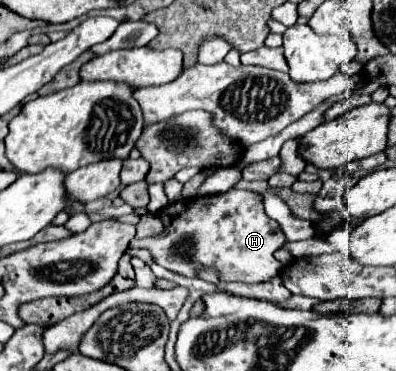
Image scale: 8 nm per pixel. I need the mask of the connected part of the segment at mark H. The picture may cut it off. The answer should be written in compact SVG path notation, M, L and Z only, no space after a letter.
M228 190L224 194L214 194L214 196L194 196L194 198L182 198L178 202L166 204L162 210L156 214L164 230L162 234L142 238L142 240L131 241L128 245L131 248L146 248L154 262L180 274L186 278L198 278L198 270L212 268L218 272L218 276L224 282L246 282L246 284L256 284L256 282L266 282L274 276L280 274L282 264L274 258L274 252L286 242L284 232L280 230L278 222L270 220L262 208L262 198L256 192L250 190Z

